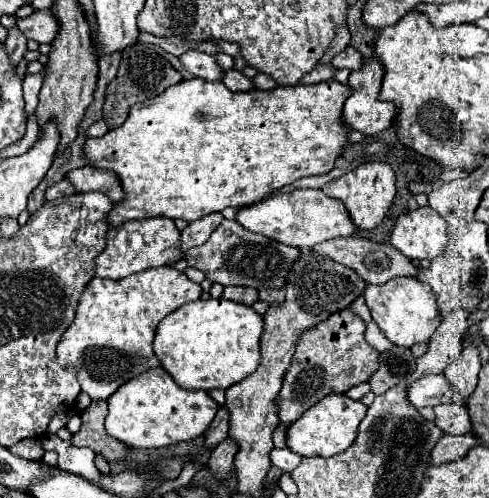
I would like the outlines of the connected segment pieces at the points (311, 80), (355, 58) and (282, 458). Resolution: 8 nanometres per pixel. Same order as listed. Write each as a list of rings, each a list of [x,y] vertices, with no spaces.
[[[319,64],[315,66],[309,74],[305,74],[301,78],[303,84],[319,84],[319,82],[327,82],[327,80],[333,80],[335,76],[335,68],[331,64]]]
[[[347,46],[341,54],[335,55],[335,58],[331,60],[331,64],[333,64],[336,69],[346,68],[349,70],[357,70],[357,68],[355,68],[355,62],[357,62],[357,68],[363,66],[361,54],[359,54],[355,48],[351,48],[351,46]]]
[[[281,448],[281,450],[273,450],[271,452],[271,462],[277,466],[277,468],[281,468],[283,472],[293,472],[299,464],[301,464],[301,456],[299,454],[295,454],[295,452],[291,452],[289,448]]]

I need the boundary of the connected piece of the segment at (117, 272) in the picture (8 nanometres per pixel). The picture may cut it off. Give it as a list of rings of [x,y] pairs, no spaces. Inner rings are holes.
[[[155,216],[151,220],[127,220],[117,228],[109,228],[107,232],[107,246],[97,256],[95,272],[101,278],[125,278],[141,270],[169,266],[181,260],[181,232],[177,230],[175,222],[165,216]]]

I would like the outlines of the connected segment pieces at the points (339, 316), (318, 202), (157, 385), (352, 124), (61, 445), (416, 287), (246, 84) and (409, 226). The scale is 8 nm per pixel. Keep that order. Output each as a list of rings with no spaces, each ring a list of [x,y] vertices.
[[[345,308],[297,336],[295,354],[277,396],[279,424],[291,426],[327,394],[347,392],[361,382],[369,382],[373,372],[379,368],[379,352],[367,344],[365,330],[367,324],[353,310]]]
[[[311,188],[293,190],[289,194],[271,196],[253,206],[245,206],[237,214],[237,222],[251,232],[263,234],[271,240],[295,248],[313,248],[319,242],[327,242],[341,236],[355,236],[359,232],[359,228],[353,226],[353,220],[347,208],[341,204],[341,200],[329,198],[323,194],[323,190],[311,190]]]
[[[161,366],[125,382],[109,396],[107,404],[107,434],[131,448],[163,448],[183,440],[193,440],[207,430],[219,408],[205,390],[185,390],[177,386]]]
[[[375,58],[369,60],[361,70],[351,72],[351,76],[349,76],[351,94],[349,94],[349,98],[345,100],[345,106],[343,106],[343,122],[349,130],[357,130],[363,136],[375,136],[375,134],[379,134],[379,132],[383,132],[385,128],[391,126],[391,120],[395,118],[397,108],[395,108],[393,102],[381,102],[379,100],[381,80],[383,80],[383,68]]]
[[[47,434],[43,440],[41,440],[45,451],[57,450],[59,452],[59,468],[61,470],[67,470],[67,472],[73,472],[73,474],[79,474],[83,478],[89,478],[95,482],[97,476],[97,468],[93,464],[95,460],[95,452],[91,448],[75,448],[63,440],[59,440],[55,434]]]
[[[393,278],[381,286],[367,286],[363,296],[367,300],[367,308],[371,310],[375,324],[395,346],[411,348],[419,342],[429,342],[429,338],[443,320],[441,310],[435,304],[433,290],[417,278]]]
[[[227,70],[225,76],[223,76],[223,84],[229,86],[231,92],[249,92],[249,90],[255,88],[253,80],[247,78],[247,76],[243,76],[243,74],[237,72],[237,70]]]
[[[429,206],[405,212],[391,230],[391,244],[411,260],[435,260],[449,244],[447,224]]]

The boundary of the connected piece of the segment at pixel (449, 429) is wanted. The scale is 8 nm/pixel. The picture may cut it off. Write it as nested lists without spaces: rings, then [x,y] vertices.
[[[439,404],[435,410],[435,424],[447,434],[465,434],[471,428],[467,408],[461,404]]]

